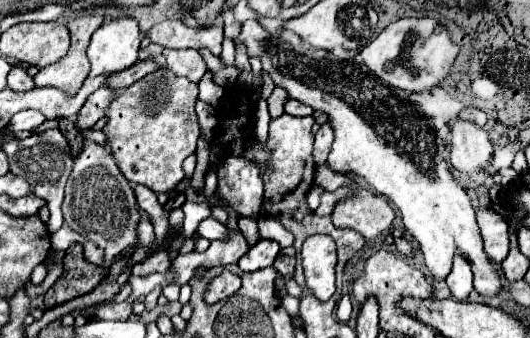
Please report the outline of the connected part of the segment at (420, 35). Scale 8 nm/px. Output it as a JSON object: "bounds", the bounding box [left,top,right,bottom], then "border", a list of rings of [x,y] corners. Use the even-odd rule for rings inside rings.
{"bounds":[361,17,459,91],"border":[[[409,17],[385,27],[377,39],[361,49],[361,59],[377,77],[397,89],[431,91],[449,73],[457,53],[459,45],[449,39],[447,29],[437,19]]]}

